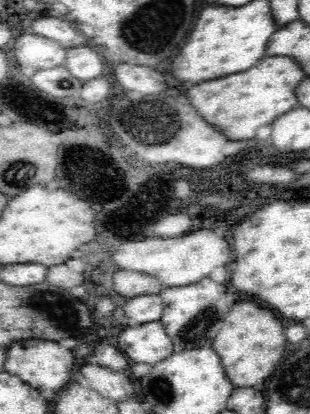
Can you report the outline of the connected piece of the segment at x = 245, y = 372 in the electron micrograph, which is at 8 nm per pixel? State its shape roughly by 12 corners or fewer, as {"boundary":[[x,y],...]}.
{"boundary":[[238,301],[211,344],[234,389],[287,355],[282,321]]}

